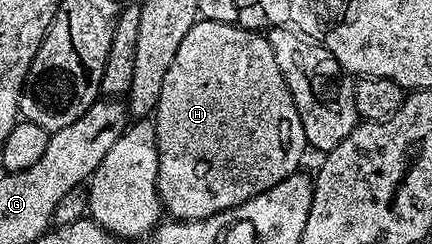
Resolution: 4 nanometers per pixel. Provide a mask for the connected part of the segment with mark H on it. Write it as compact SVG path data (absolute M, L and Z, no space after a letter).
M201 19L196 22L189 33L180 42L171 67L163 80L162 93L159 95L155 110L155 126L157 128L157 152L159 153L159 173L157 174L157 192L161 198L162 208L169 211L174 220L206 219L215 213L223 213L235 205L243 205L251 197L279 185L279 181L294 174L307 152L305 134L299 113L295 109L295 101L283 81L283 73L279 73L279 65L275 61L275 53L271 53L271 45L264 34L256 35L253 31L244 31L237 23L221 24Z

